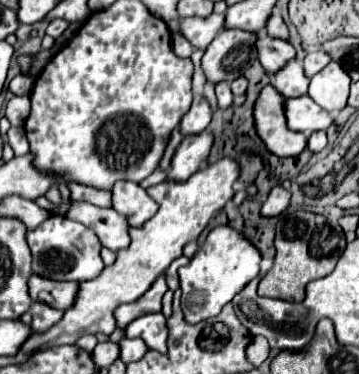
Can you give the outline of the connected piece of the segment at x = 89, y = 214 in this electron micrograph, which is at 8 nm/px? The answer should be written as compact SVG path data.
M70 201L66 217L90 227L98 235L100 243L112 251L126 249L130 245L128 221L112 207L98 209L96 205L90 205L86 201Z

